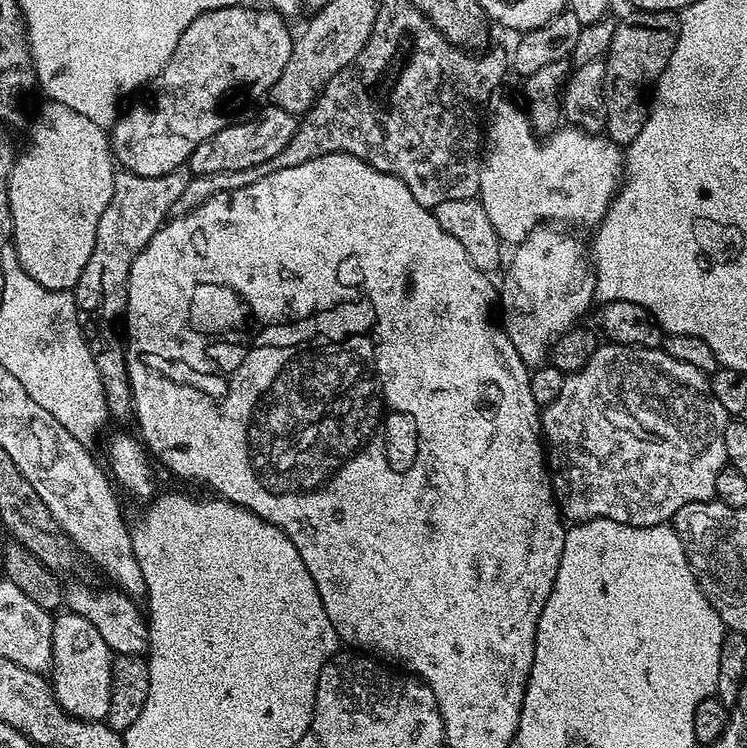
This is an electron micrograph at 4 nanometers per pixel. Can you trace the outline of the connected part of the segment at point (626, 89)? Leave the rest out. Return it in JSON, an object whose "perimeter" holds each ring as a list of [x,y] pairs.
{"perimeter":[[[632,10],[629,13],[624,21],[617,23],[614,42],[610,42],[604,60],[604,132],[609,140],[621,146],[632,144],[642,126],[646,126],[650,93],[662,70],[666,70],[666,62],[670,62],[670,54],[674,54],[680,33],[680,17],[675,12]]]}

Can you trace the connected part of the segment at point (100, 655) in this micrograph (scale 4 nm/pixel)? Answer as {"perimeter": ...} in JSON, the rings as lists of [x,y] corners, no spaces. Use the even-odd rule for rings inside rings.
{"perimeter":[[[64,610],[53,619],[50,683],[52,693],[64,712],[80,720],[107,721],[113,659],[114,654],[106,642],[102,642],[102,634],[98,634],[98,630],[94,630],[93,624],[86,622],[86,618]]]}

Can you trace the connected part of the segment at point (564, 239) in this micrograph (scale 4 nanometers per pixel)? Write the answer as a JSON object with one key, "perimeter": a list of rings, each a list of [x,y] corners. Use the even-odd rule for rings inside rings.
{"perimeter":[[[541,226],[534,229],[523,242],[515,245],[513,252],[516,253],[508,264],[504,285],[501,288],[499,285],[498,288],[498,304],[499,307],[500,304],[504,307],[504,320],[502,319],[504,333],[508,335],[510,342],[514,343],[514,348],[529,368],[541,367],[547,361],[553,342],[573,327],[579,321],[576,320],[579,316],[586,315],[592,300],[597,299],[596,273],[589,249],[587,252],[583,242],[575,240],[571,234],[573,235],[571,231],[561,230],[556,226]]]}

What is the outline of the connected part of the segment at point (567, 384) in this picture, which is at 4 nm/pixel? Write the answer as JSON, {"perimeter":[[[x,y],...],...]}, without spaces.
{"perimeter":[[[601,343],[590,354],[590,362],[582,366],[582,370],[567,373],[562,382],[562,391],[554,402],[543,405],[540,413],[540,431],[546,449],[546,463],[552,477],[552,492],[560,505],[560,515],[565,521],[584,524],[587,520],[609,520],[622,522],[639,528],[649,528],[655,524],[668,524],[672,515],[682,506],[690,502],[706,502],[715,497],[714,481],[728,464],[726,454],[726,438],[724,431],[730,417],[722,410],[722,402],[714,398],[712,381],[705,373],[694,370],[694,366],[686,366],[686,362],[678,362],[678,358],[670,358],[663,347],[635,348],[625,344]]]}

